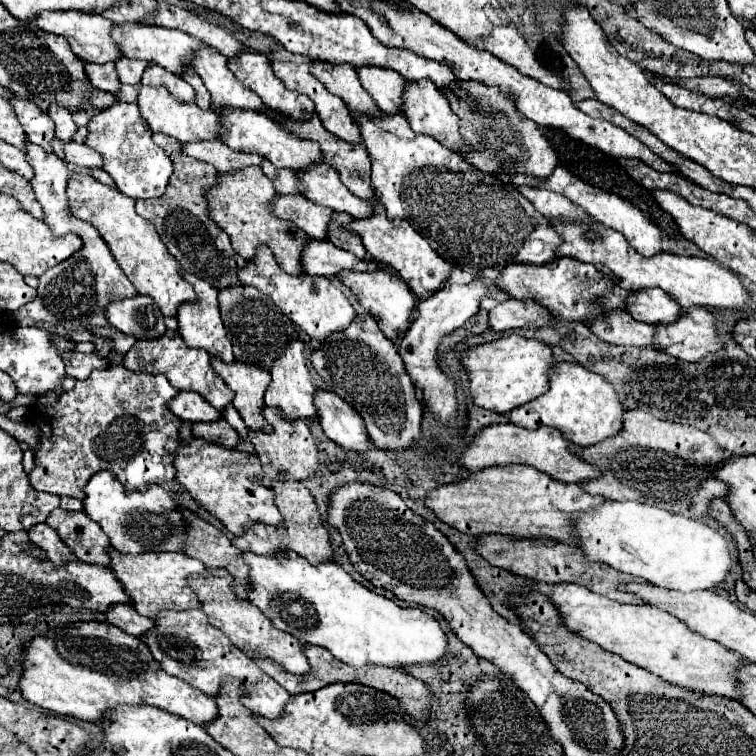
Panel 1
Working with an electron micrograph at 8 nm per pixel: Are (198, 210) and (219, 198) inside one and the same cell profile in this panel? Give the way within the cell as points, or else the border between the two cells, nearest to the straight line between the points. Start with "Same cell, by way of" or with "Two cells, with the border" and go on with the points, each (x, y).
Two cells, with the border (221, 173), (219, 184), (207, 193), (210, 205), (210, 218), (228, 234), (232, 248), (248, 261)

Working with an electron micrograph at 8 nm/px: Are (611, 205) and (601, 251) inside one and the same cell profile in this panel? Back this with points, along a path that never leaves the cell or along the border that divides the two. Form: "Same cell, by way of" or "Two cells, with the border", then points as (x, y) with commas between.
Two cells, with the border (598, 225), (607, 226), (612, 230), (616, 230), (617, 233), (623, 234), (629, 245), (633, 246), (644, 256), (650, 257), (663, 253)

